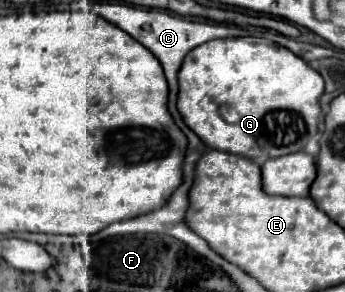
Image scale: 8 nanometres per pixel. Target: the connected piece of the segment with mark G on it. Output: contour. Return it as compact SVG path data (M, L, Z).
M224 38L206 42L186 54L178 72L178 112L184 124L214 150L244 158L276 158L300 152L318 132L318 98L324 92L322 76L302 58L266 38Z

